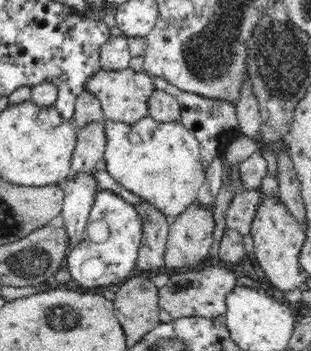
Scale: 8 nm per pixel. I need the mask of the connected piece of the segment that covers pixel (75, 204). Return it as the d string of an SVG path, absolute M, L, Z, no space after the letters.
M81 172L72 174L68 182L64 182L63 209L61 215L64 229L68 235L68 249L72 252L75 246L85 237L86 221L90 208L94 204L94 194L98 191L90 173Z

